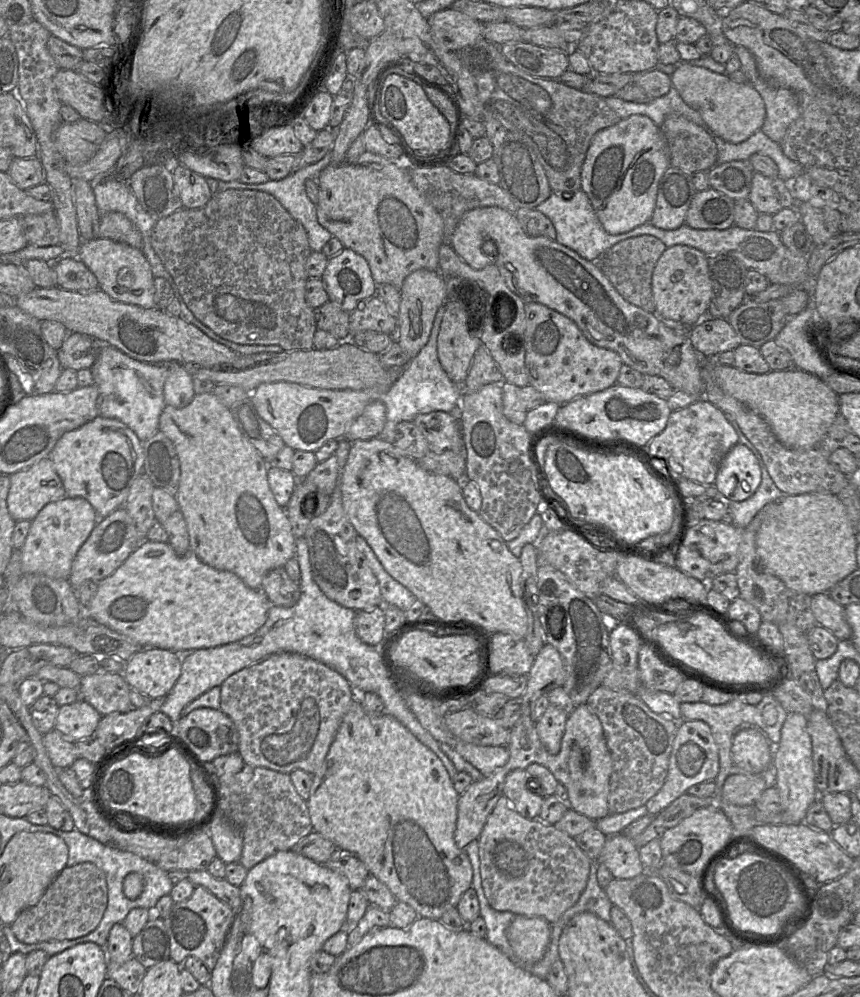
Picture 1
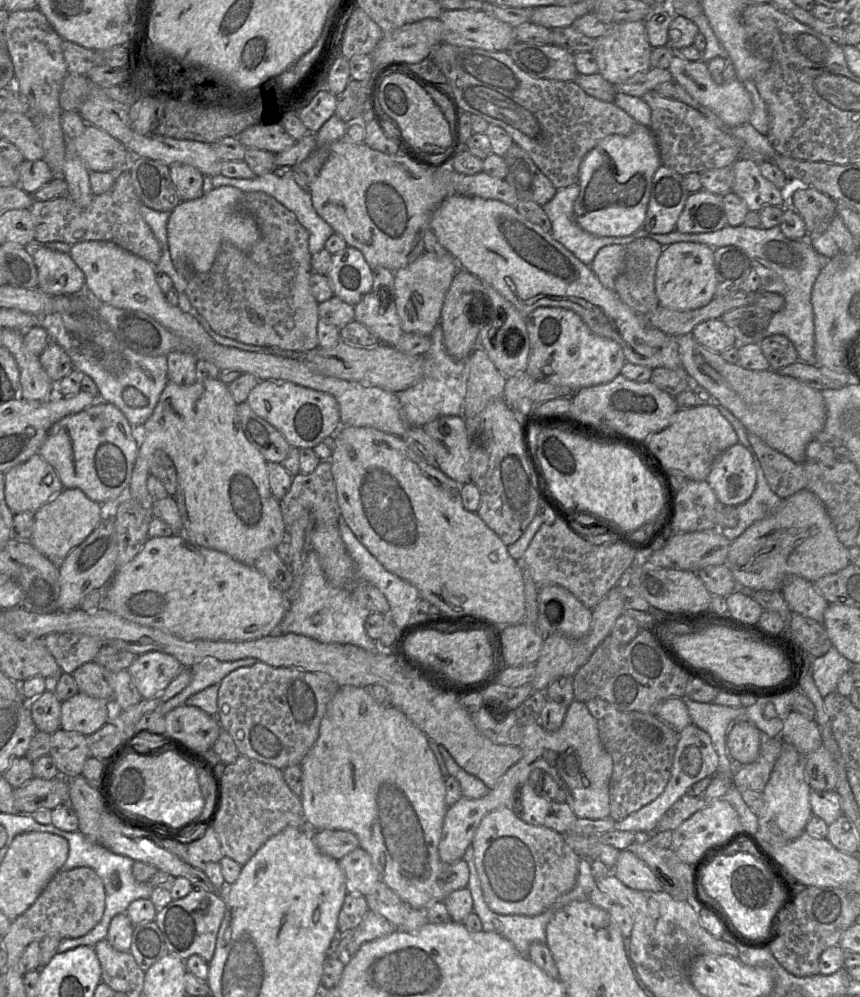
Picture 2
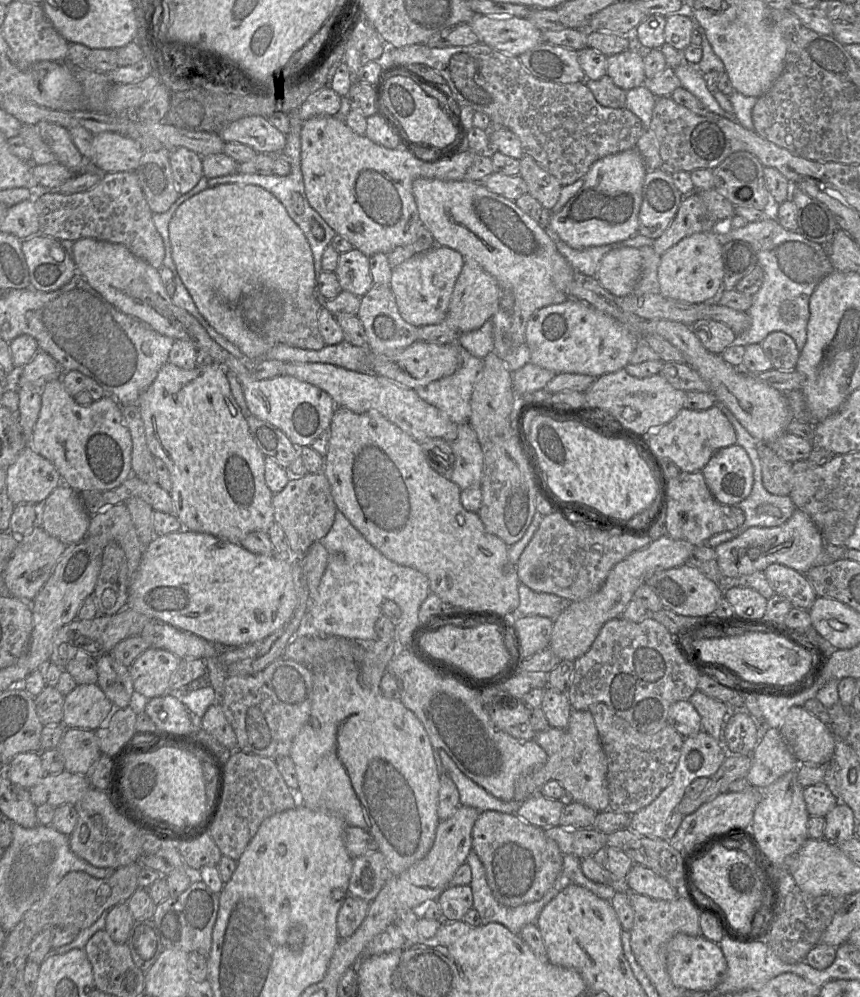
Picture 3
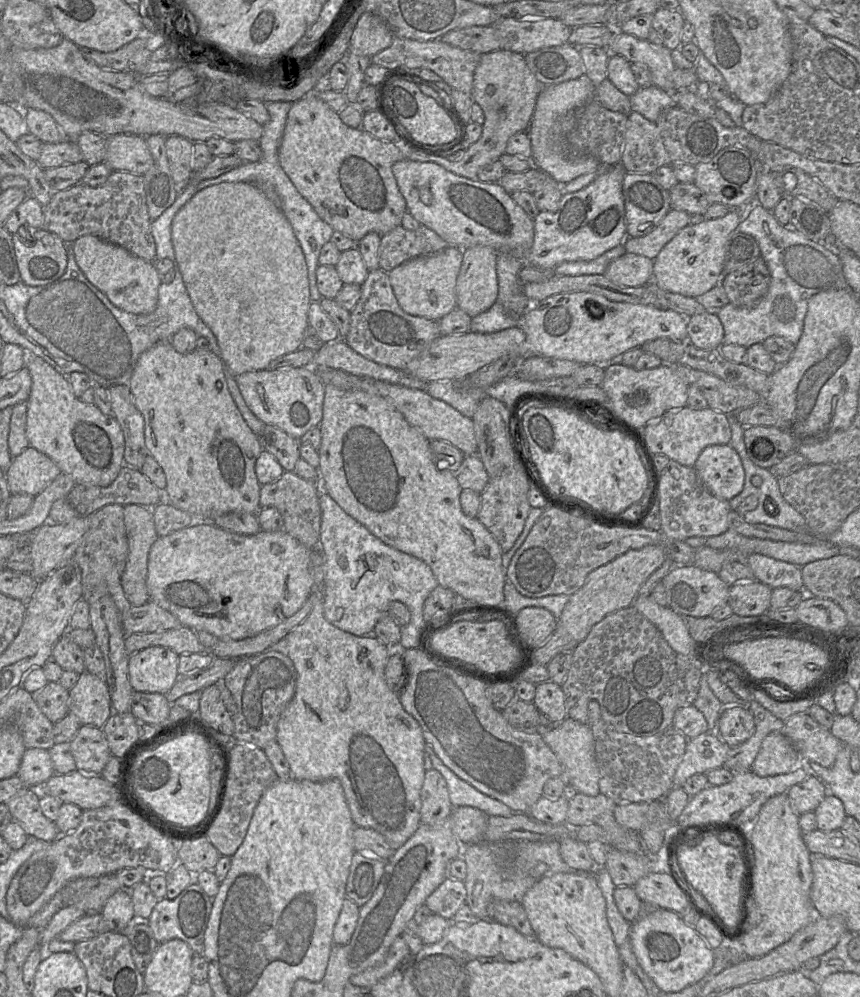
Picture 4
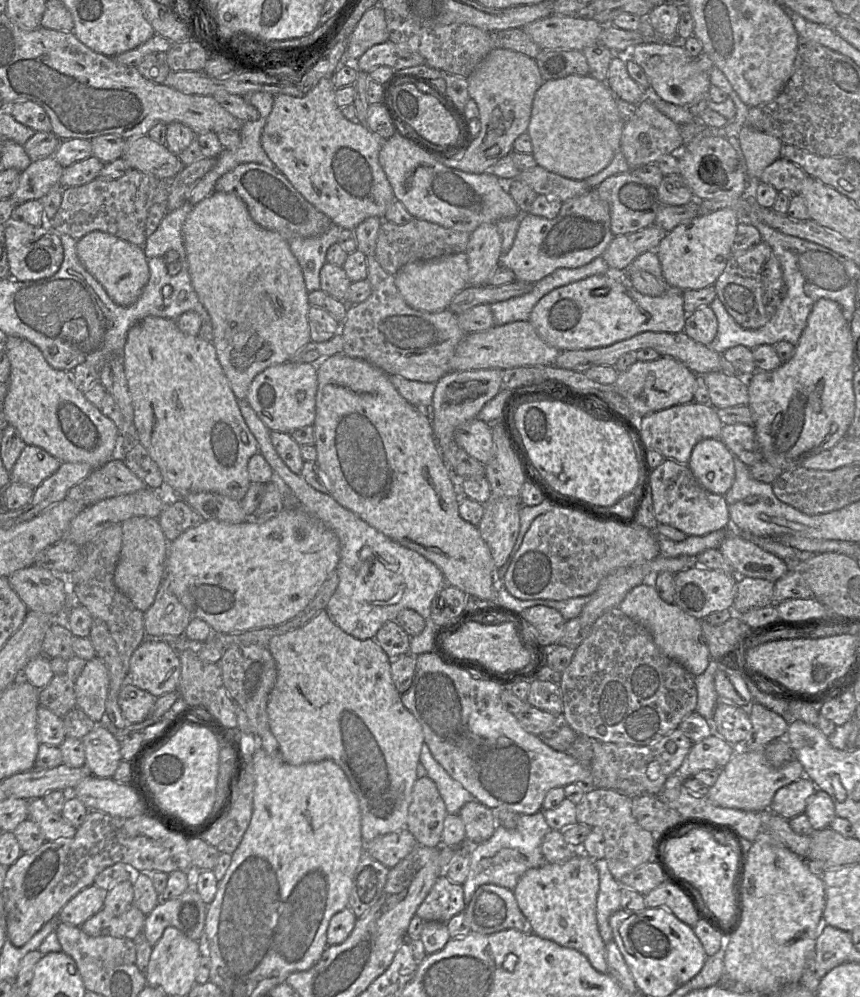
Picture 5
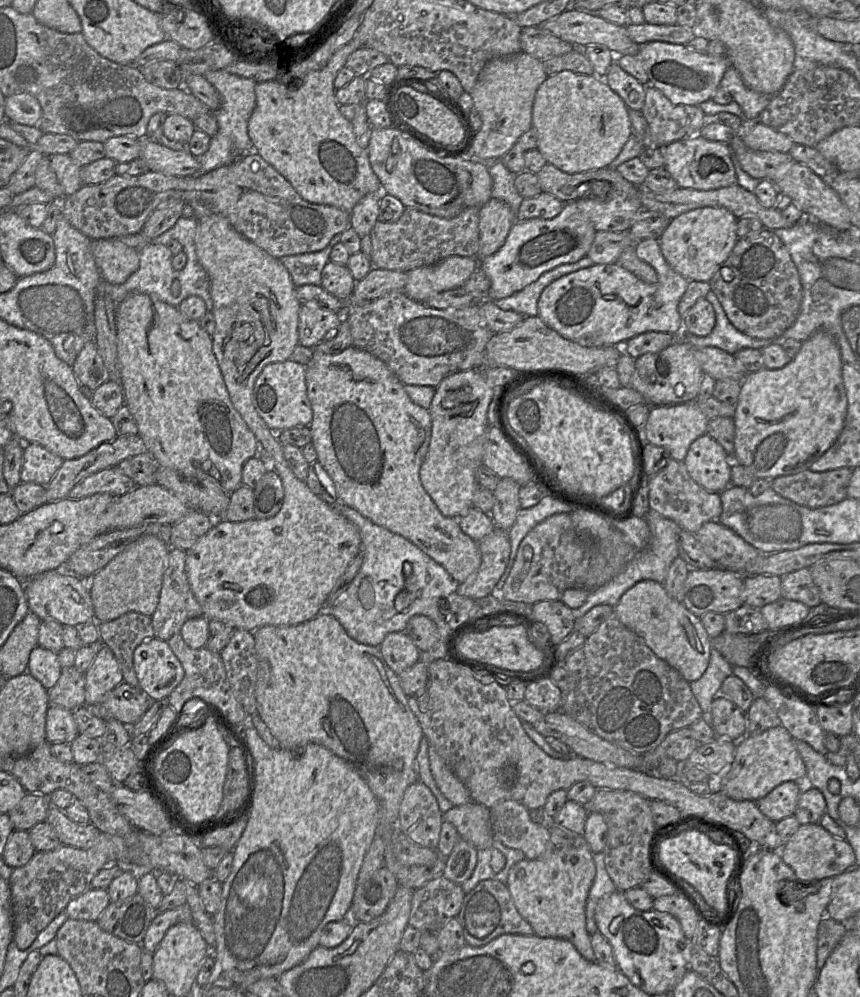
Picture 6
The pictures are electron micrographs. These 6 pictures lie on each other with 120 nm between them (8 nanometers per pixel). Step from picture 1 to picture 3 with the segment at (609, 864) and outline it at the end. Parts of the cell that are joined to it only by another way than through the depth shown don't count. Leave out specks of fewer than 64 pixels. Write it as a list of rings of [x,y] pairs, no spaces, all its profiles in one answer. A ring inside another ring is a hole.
[[[634,864],[626,877],[627,886],[634,892],[657,900],[672,901],[678,898],[677,891],[652,869]]]

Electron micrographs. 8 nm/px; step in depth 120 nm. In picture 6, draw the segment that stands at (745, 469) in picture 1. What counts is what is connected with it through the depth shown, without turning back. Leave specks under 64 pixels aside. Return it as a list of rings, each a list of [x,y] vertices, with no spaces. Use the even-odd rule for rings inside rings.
[[[708,434],[691,443],[683,462],[690,477],[708,491],[720,493],[731,484],[732,460]]]

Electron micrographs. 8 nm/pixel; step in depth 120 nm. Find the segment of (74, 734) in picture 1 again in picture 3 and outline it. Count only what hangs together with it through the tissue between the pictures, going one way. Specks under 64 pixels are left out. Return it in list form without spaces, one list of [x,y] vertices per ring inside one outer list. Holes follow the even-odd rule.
[[[80,684],[65,696],[62,724],[66,728],[95,731],[116,708],[98,684]]]

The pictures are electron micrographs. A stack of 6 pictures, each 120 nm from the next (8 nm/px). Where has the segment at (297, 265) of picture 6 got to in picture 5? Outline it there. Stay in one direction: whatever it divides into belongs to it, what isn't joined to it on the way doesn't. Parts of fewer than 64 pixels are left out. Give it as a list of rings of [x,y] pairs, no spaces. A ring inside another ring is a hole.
[[[332,224],[320,236],[287,240],[301,267],[308,292],[320,289],[320,270],[326,263],[326,252],[332,244],[337,243],[341,230],[340,226]]]

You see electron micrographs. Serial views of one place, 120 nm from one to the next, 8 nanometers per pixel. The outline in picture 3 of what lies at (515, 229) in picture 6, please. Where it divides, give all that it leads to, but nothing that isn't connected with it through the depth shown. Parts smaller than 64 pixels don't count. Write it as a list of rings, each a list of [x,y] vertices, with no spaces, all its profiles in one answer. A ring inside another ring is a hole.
[[[636,148],[597,160],[584,176],[580,190],[560,211],[551,215],[545,229],[574,249],[616,243],[638,234],[638,215],[646,174],[643,158]]]

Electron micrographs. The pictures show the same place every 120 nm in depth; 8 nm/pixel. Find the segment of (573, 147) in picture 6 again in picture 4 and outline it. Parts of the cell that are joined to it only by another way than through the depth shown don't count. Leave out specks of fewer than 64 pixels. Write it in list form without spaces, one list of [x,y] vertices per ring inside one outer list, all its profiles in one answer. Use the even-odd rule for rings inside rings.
[[[582,75],[579,78],[568,80],[559,84],[542,86],[539,93],[534,113],[527,129],[531,141],[531,162],[543,172],[561,184],[566,184],[573,179],[598,171],[603,165],[595,157],[567,157],[561,152],[561,135],[564,137],[569,132],[569,123],[588,102],[595,99],[596,86]]]

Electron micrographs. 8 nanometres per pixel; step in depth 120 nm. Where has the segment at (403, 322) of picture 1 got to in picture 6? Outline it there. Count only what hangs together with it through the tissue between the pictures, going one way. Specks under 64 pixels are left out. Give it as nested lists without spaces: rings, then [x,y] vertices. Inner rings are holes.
[[[451,256],[433,265],[415,268],[407,272],[404,293],[418,302],[447,290],[462,287],[479,268],[475,257]]]

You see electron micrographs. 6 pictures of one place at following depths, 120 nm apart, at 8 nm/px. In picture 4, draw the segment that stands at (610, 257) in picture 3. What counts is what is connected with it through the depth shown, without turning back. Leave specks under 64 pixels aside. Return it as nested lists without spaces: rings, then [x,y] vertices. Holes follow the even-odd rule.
[[[625,253],[612,261],[603,275],[620,286],[640,287],[653,281],[654,261],[643,255]]]

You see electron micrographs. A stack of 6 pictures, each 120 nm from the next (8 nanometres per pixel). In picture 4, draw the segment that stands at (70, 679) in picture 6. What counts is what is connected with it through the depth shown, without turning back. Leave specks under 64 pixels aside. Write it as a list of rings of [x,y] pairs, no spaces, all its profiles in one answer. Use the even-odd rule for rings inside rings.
[[[48,682],[35,694],[35,700],[42,713],[52,722],[58,722],[69,712],[69,690],[59,682]]]

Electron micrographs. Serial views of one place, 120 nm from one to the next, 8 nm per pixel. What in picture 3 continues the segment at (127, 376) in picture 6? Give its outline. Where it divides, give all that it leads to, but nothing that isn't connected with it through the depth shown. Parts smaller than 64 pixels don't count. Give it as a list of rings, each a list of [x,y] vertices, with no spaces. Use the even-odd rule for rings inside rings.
[[[167,362],[161,367],[152,384],[140,394],[137,401],[137,407],[144,425],[147,447],[154,458],[159,458],[165,463],[169,471],[172,484],[169,493],[174,505],[174,515],[176,515],[182,523],[183,529],[193,532],[208,533],[233,543],[239,543],[252,531],[267,533],[270,526],[275,522],[275,519],[272,505],[273,493],[268,488],[264,476],[265,456],[259,450],[252,438],[246,419],[231,394],[230,386],[225,376],[225,369],[222,365],[214,363],[210,366],[194,367],[190,370],[184,370]]]

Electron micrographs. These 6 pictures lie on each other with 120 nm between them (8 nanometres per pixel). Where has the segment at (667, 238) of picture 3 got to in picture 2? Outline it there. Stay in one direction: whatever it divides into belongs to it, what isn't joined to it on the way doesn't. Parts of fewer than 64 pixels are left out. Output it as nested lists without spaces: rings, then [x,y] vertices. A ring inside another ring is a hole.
[[[704,189],[691,193],[677,220],[676,230],[681,233],[709,233],[727,226],[722,197]]]

